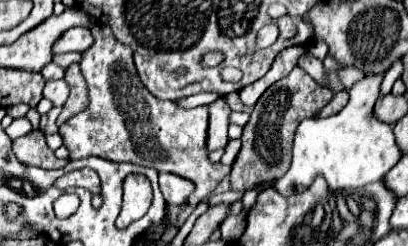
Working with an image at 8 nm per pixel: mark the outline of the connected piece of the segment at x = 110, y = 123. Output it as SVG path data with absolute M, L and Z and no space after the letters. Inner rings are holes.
M95 23L91 31L95 43L93 47L89 47L89 51L83 53L81 61L81 73L89 85L91 103L83 113L71 117L59 127L65 147L69 149L71 159L97 155L115 163L135 163L143 167L153 167L159 173L175 173L183 179L189 179L195 189L189 195L191 207L185 207L183 213L179 213L177 217L175 227L179 229L189 213L197 207L197 203L209 197L213 189L221 183L221 179L227 177L231 171L223 163L209 161L207 107L185 109L171 101L161 101L153 97L139 81L131 47L119 43L107 25ZM111 81L121 81L121 107L115 103Z

